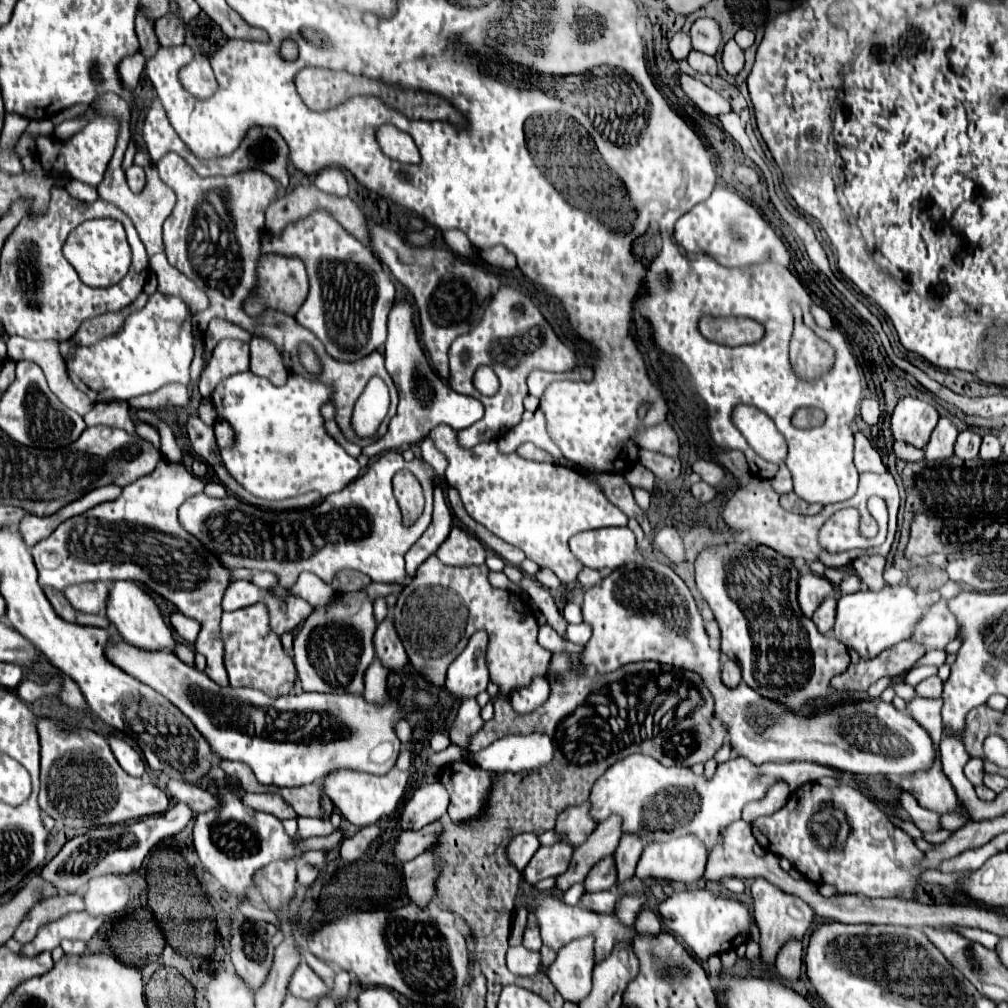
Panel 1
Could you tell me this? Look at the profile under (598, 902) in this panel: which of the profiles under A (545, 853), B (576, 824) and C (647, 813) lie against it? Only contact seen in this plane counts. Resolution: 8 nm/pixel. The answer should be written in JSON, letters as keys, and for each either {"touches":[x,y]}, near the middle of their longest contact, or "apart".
{"A":"apart","B":"apart","C":"apart"}

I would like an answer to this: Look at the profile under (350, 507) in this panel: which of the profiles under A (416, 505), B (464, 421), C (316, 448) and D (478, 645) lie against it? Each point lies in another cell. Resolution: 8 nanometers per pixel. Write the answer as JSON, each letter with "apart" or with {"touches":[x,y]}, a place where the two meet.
{"A":{"touches":[418,482]},"B":{"touches":[386,450]},"C":{"touches":[344,487]},"D":"apart"}

